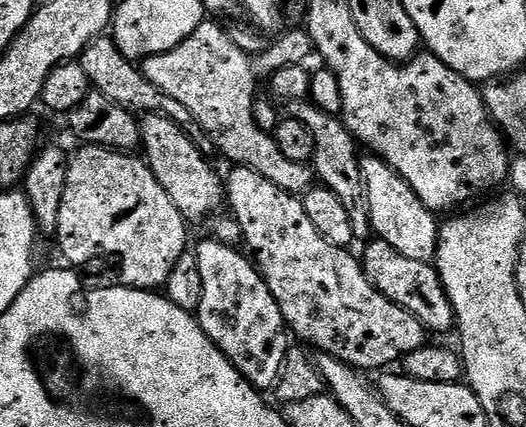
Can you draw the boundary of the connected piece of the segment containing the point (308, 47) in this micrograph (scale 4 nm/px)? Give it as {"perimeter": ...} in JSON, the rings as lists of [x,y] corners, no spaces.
{"perimeter":[[[217,20],[201,22],[195,33],[187,36],[187,40],[183,40],[183,44],[179,44],[171,52],[163,52],[144,59],[140,63],[143,76],[151,84],[155,84],[155,88],[167,92],[167,96],[171,96],[171,100],[179,100],[179,104],[187,104],[187,112],[191,112],[191,116],[199,123],[201,131],[210,138],[214,147],[218,151],[221,149],[222,156],[230,158],[230,163],[251,168],[255,172],[259,172],[259,176],[267,176],[267,180],[271,180],[271,184],[275,184],[275,188],[283,188],[283,192],[298,196],[304,195],[305,191],[312,190],[315,185],[312,165],[304,162],[292,162],[287,160],[287,156],[283,156],[283,152],[279,152],[276,137],[263,132],[263,128],[259,128],[259,124],[255,124],[253,104],[259,97],[257,70],[259,73],[269,76],[279,68],[299,66],[308,63],[309,57],[311,59],[314,57],[315,51],[309,31],[301,28],[301,30],[291,31],[290,34],[282,33],[280,35],[282,38],[266,54],[258,56],[256,66],[252,56],[247,51],[241,50],[240,44],[220,25],[224,26]]]}

